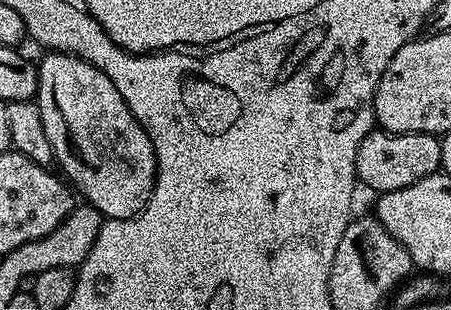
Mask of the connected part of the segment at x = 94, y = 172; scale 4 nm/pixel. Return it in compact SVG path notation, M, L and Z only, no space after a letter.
M46 52L43 55L42 62L37 63L36 101L44 132L54 150L54 162L62 165L61 173L69 179L73 189L79 195L82 193L87 198L83 199L99 214L107 219L134 217L145 208L146 201L150 199L154 190L154 180L158 177L158 159L154 156L154 145L150 135L135 120L134 113L122 98L115 97L114 102L98 102L105 96L107 87L104 85L104 75L93 62L86 62L74 54L61 52Z

